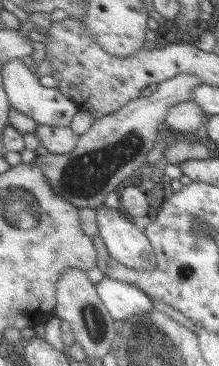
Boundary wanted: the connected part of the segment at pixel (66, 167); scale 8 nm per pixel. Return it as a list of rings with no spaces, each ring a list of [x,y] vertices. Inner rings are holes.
[[[179,74],[163,80],[163,82],[156,84],[156,90],[151,91],[149,96],[134,98],[121,106],[121,108],[97,120],[93,120],[91,126],[83,134],[76,136],[74,147],[67,155],[53,153],[35,155],[32,162],[34,162],[34,166],[46,178],[50,189],[61,199],[67,201],[67,203],[72,204],[78,209],[95,209],[102,206],[105,197],[109,192],[117,188],[119,182],[123,182],[123,180],[129,178],[130,174],[133,174],[133,172],[146,164],[145,156],[147,156],[147,152],[160,141],[160,135],[163,133],[162,125],[165,113],[173,105],[190,100],[192,88],[196,87],[199,83],[200,80],[197,80],[197,77],[192,74]]]

